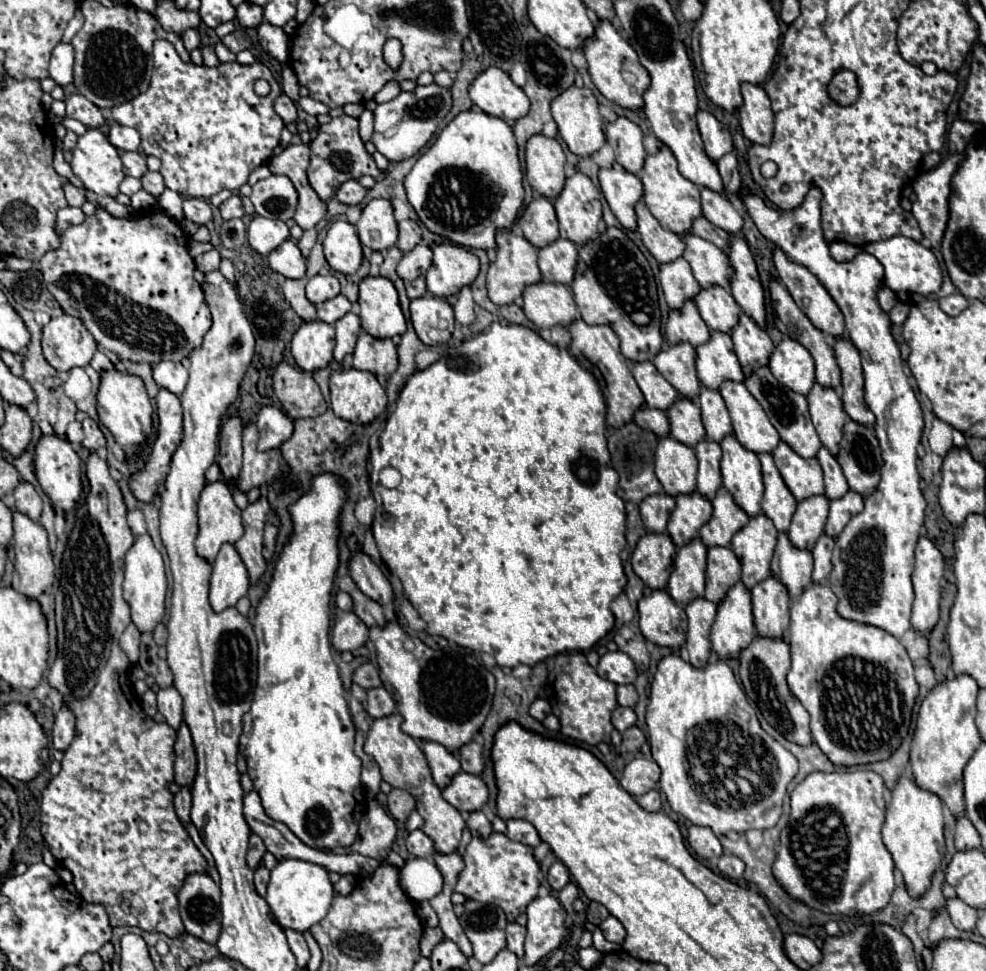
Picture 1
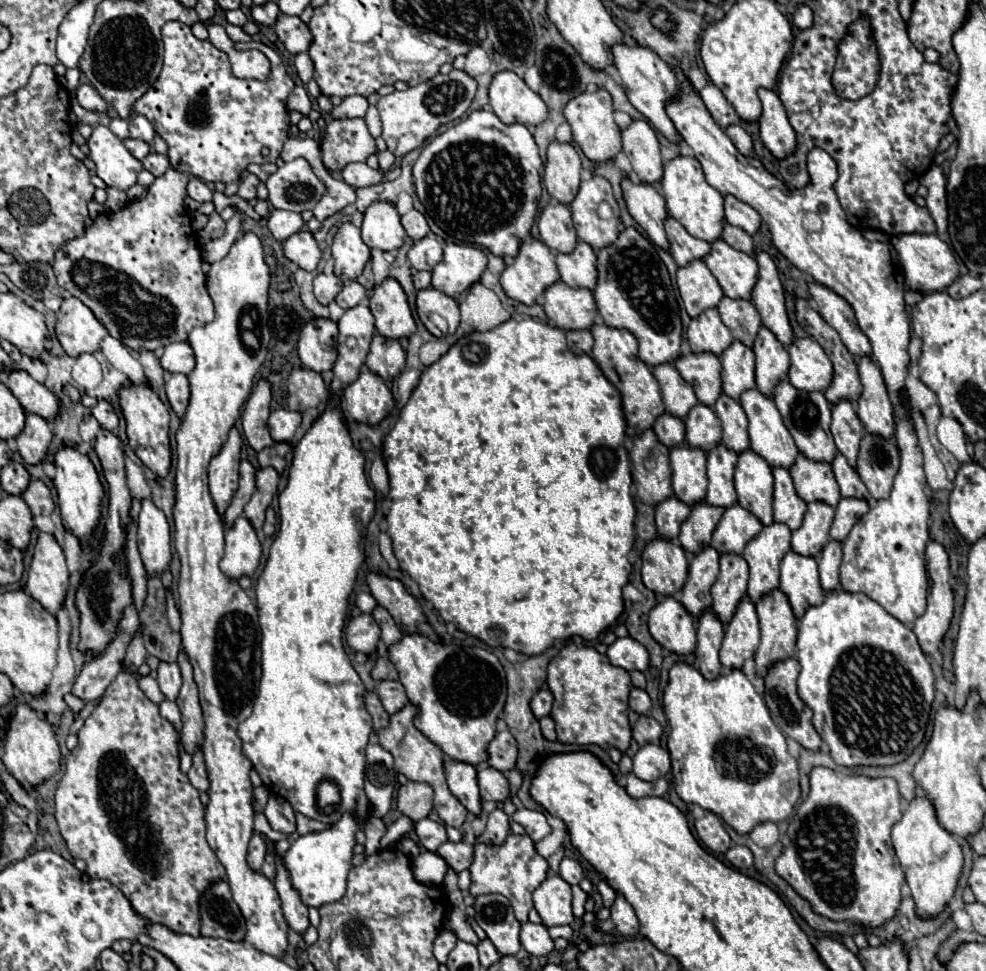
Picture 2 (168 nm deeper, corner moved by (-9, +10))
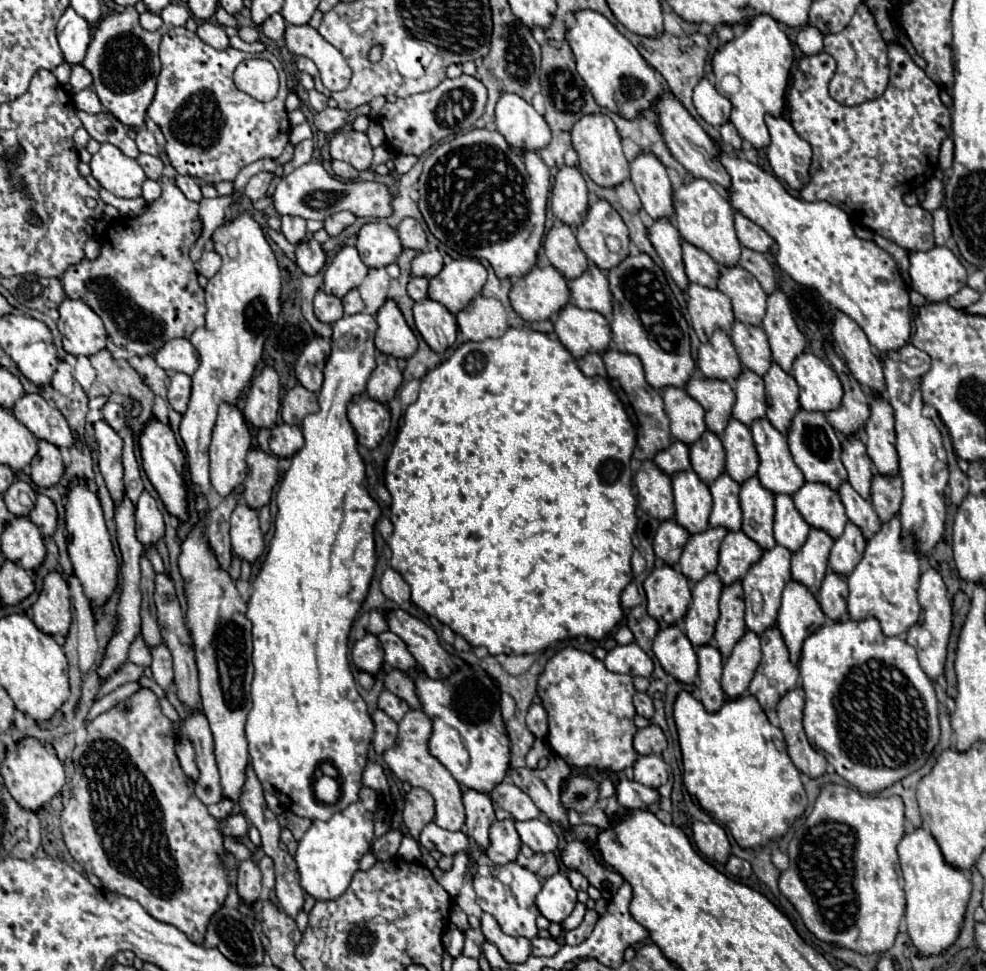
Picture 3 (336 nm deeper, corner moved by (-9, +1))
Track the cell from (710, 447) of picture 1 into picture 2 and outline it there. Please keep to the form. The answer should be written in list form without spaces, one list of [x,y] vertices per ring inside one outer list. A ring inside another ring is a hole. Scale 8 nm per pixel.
[[[716,446],[708,452],[708,494],[706,504],[730,508],[736,504],[734,490],[734,468],[736,468],[736,452],[726,446]]]

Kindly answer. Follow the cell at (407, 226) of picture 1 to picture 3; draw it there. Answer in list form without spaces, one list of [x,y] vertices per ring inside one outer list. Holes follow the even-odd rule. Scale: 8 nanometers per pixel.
[[[410,217],[404,219],[398,225],[398,237],[404,247],[416,249],[416,251],[422,251],[426,247],[426,233],[416,219],[410,219]]]

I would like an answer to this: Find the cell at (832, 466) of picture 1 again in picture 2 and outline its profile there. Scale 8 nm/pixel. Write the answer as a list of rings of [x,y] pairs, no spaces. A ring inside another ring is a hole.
[[[838,454],[838,456],[834,458],[832,468],[834,468],[836,482],[838,482],[838,486],[840,486],[840,494],[842,494],[844,498],[860,498],[860,500],[870,502],[868,488],[866,488],[864,482],[860,480],[858,472],[848,466],[848,462],[844,460],[842,454]]]

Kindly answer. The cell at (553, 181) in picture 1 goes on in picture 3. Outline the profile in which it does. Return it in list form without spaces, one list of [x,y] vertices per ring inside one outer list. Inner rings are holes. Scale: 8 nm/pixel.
[[[578,167],[560,169],[552,187],[552,213],[566,225],[576,227],[584,221],[588,209],[588,189]]]

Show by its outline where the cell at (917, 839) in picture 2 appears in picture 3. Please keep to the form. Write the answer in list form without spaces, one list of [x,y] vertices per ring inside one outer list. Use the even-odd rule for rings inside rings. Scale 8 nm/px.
[[[924,827],[904,833],[898,843],[898,855],[906,891],[908,935],[920,955],[936,955],[942,949],[948,949],[958,937],[970,897],[970,881],[962,869],[946,863],[936,839]]]

